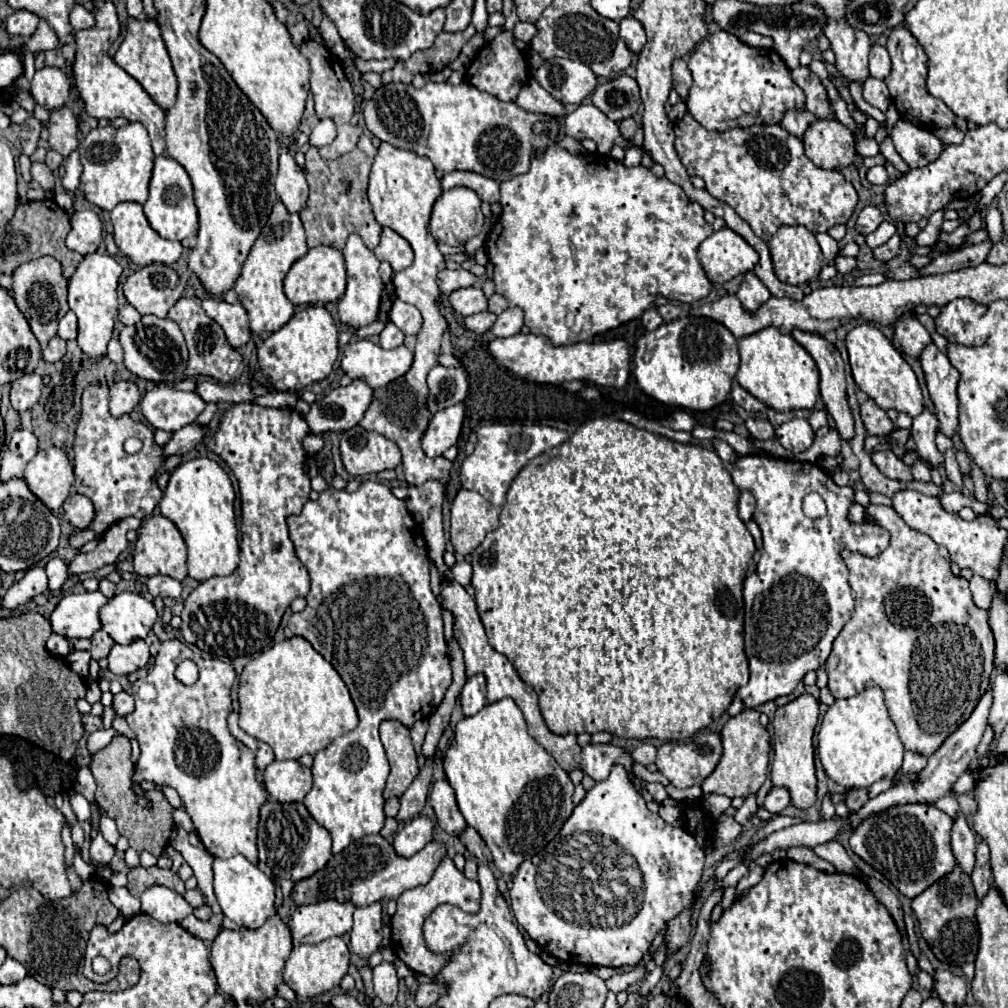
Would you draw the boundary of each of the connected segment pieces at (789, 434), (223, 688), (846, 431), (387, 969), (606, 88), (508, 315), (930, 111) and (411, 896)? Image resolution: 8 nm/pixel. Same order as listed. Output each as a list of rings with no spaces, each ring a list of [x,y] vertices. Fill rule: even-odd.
[[[792,419],[776,429],[778,441],[794,455],[806,451],[814,441],[814,431],[806,419]]]
[[[178,639],[162,643],[152,673],[132,684],[135,709],[126,715],[126,721],[140,745],[140,759],[132,781],[138,805],[142,808],[150,806],[142,796],[139,785],[142,780],[174,787],[184,801],[186,813],[192,817],[204,847],[212,855],[222,859],[244,855],[256,865],[258,811],[268,799],[268,793],[256,781],[254,753],[234,739],[226,725],[232,711],[230,689],[234,677],[234,667],[219,657],[204,659]],[[184,659],[192,659],[200,669],[198,681],[190,687],[180,683],[174,675],[176,665]],[[148,684],[154,685],[156,698],[144,701],[137,692],[142,685]]]
[[[792,331],[792,337],[812,355],[812,359],[816,361],[818,365],[818,371],[820,371],[820,395],[822,395],[822,401],[826,403],[826,409],[828,413],[832,415],[834,423],[836,423],[836,429],[840,433],[840,437],[844,441],[852,441],[852,435],[854,435],[854,417],[852,417],[852,409],[848,405],[848,395],[846,395],[846,375],[844,375],[844,363],[842,363],[842,357],[838,353],[838,349],[826,341],[822,335],[818,333],[804,333],[804,331]]]
[[[382,961],[378,967],[372,969],[372,975],[374,975],[374,991],[376,991],[376,997],[380,997],[384,1005],[394,1003],[396,993],[398,993],[396,967],[390,961]]]
[[[620,75],[604,85],[598,85],[592,93],[592,103],[612,121],[632,117],[640,107],[638,83],[630,75]]]
[[[508,307],[498,315],[490,331],[496,337],[510,337],[516,335],[522,329],[522,325],[524,325],[524,311],[520,311],[520,307]]]
[[[904,25],[894,27],[892,33],[888,35],[886,49],[892,59],[892,73],[884,79],[884,83],[890,89],[890,97],[900,113],[900,119],[906,119],[906,121],[914,123],[916,127],[924,127],[924,129],[954,125],[954,113],[940,99],[932,97],[926,89],[928,57],[924,53],[924,49],[920,47],[920,43],[916,41],[916,37]]]
[[[444,857],[440,861],[440,865],[436,867],[432,879],[426,885],[412,887],[412,889],[404,891],[396,903],[398,903],[398,907],[392,917],[392,945],[390,945],[394,955],[398,959],[402,959],[412,971],[416,971],[420,975],[434,977],[436,971],[440,971],[440,967],[444,967],[444,955],[436,955],[436,951],[428,949],[428,943],[424,941],[424,933],[422,933],[424,921],[442,903],[456,905],[464,913],[476,915],[476,911],[480,911],[480,885],[476,881],[466,879],[464,873],[454,867],[452,859]]]

